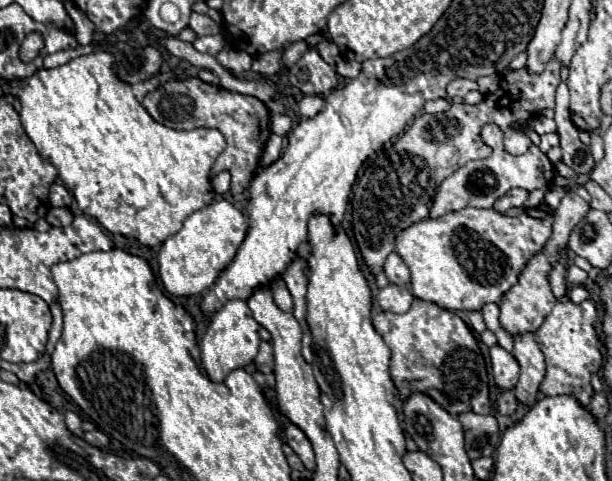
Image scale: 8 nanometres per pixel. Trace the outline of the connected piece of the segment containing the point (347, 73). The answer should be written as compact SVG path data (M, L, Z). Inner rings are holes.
M341 59L337 65L335 65L337 73L345 79L355 79L359 73L361 73L361 65L357 61L349 61L349 59Z

